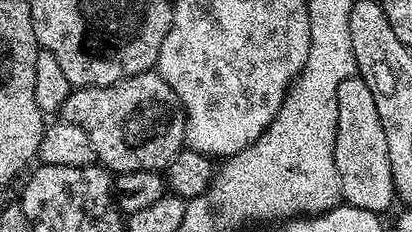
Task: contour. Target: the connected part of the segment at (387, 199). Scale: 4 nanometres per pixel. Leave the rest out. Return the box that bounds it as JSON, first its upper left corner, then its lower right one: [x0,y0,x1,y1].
[334,77,396,214]

